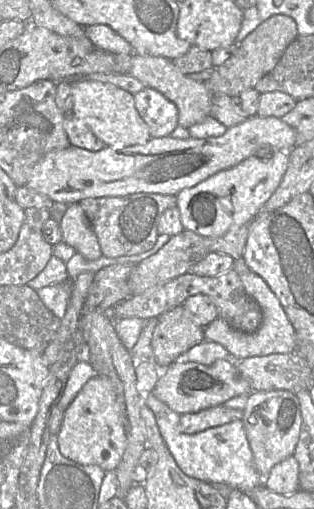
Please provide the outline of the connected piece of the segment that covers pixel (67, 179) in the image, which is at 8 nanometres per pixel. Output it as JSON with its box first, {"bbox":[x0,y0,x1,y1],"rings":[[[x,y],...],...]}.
{"bbox":[26,115,296,205],"rings":[[[254,115],[252,117],[246,118],[243,122],[235,126],[227,128],[226,132],[223,135],[218,137],[209,137],[204,139],[196,139],[191,137],[188,139],[178,139],[178,138],[173,138],[171,136],[166,136],[161,138],[151,137],[151,139],[146,144],[143,145],[134,145],[128,147],[104,146],[102,150],[96,152],[91,152],[89,150],[70,145],[65,149],[52,150],[47,154],[45,154],[33,167],[30,178],[26,186],[35,190],[38,193],[41,193],[49,197],[53,202],[64,203],[68,205],[72,203],[79,203],[81,200],[87,198],[118,197],[118,196],[127,196],[136,193],[158,193],[163,195],[177,195],[182,189],[193,187],[196,184],[207,179],[211,175],[221,170],[231,168],[250,156],[255,156],[255,153],[258,150],[258,148],[264,145],[271,146],[272,149],[274,150],[289,151],[296,146],[296,133],[294,129],[290,125],[285,123],[281,118],[277,118],[274,116],[261,117],[258,115]]]}

